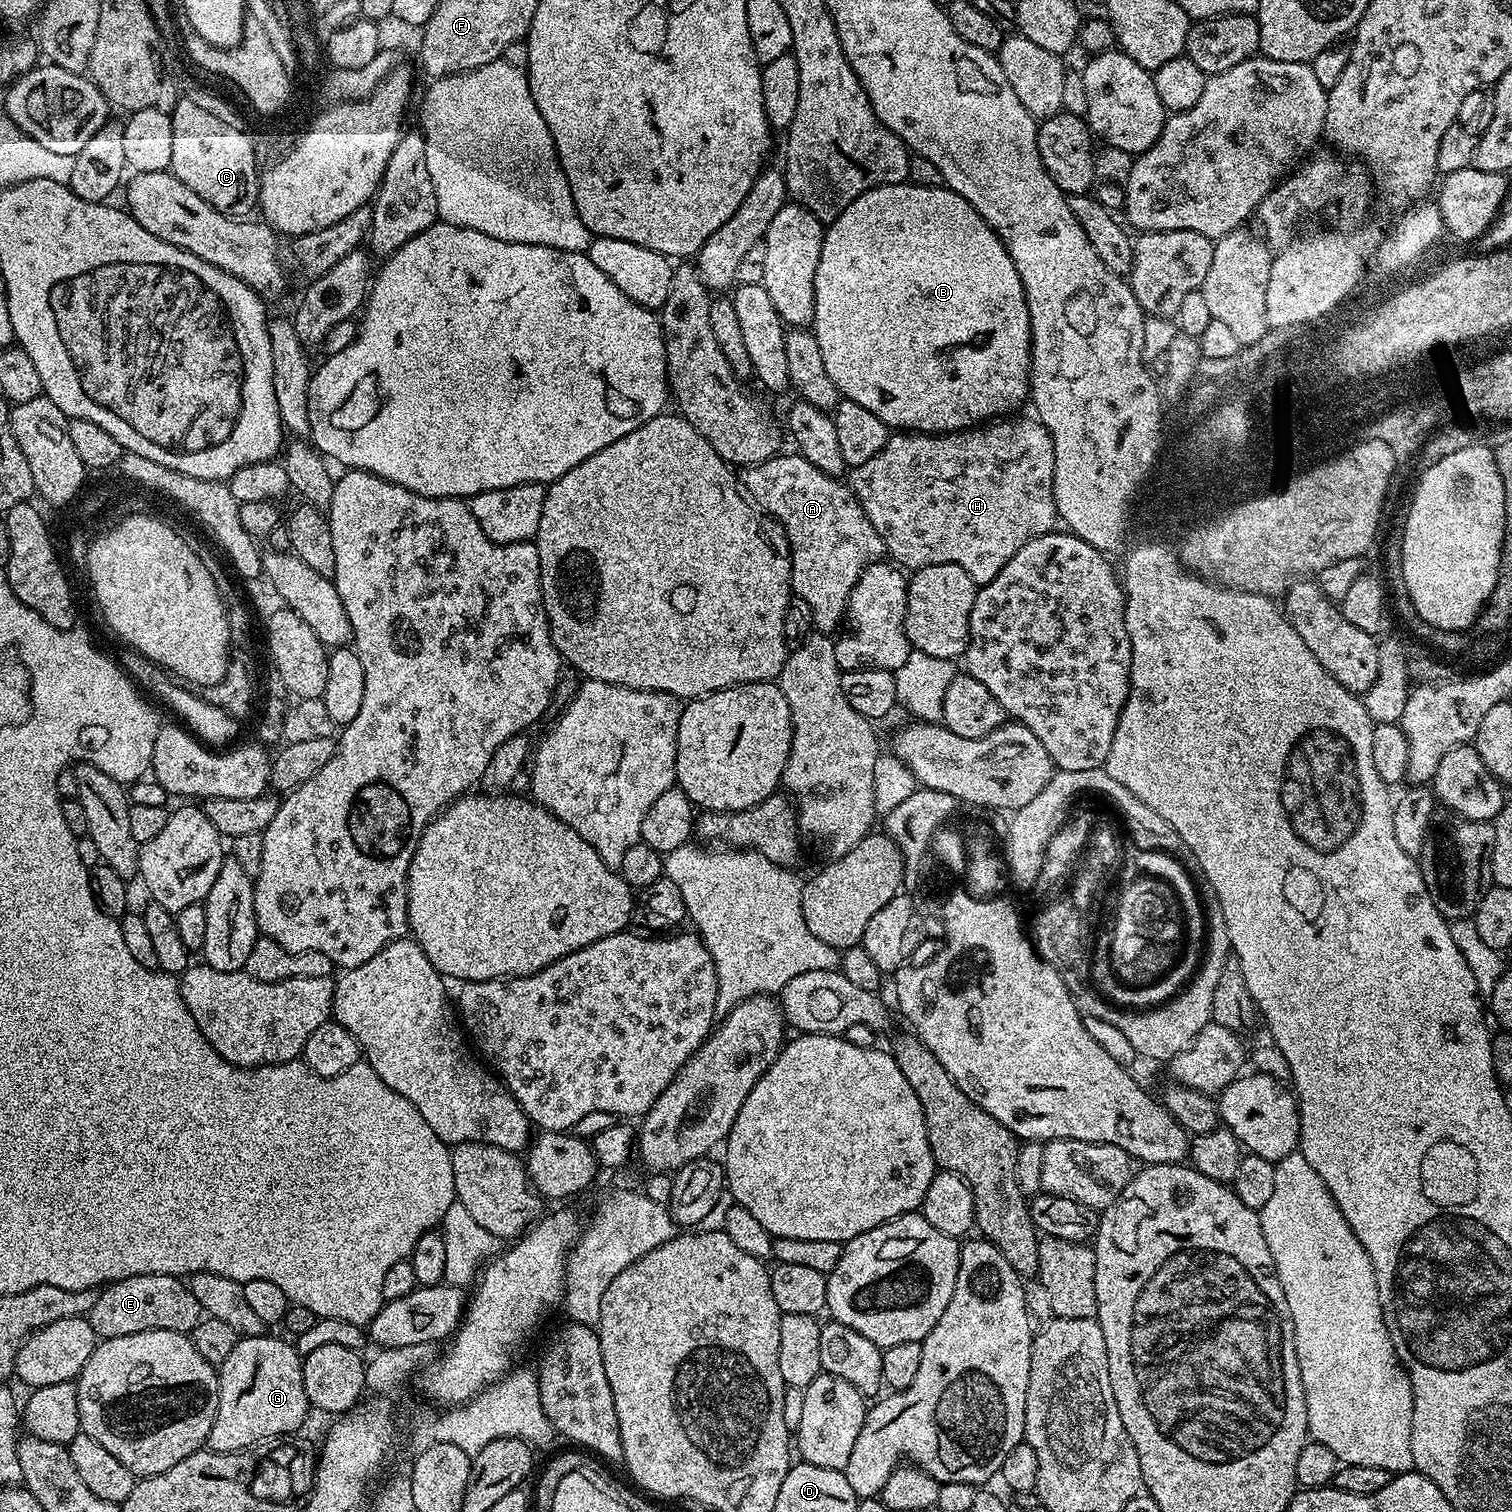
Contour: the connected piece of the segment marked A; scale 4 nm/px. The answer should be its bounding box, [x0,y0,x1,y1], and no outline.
[738,454,886,634]

